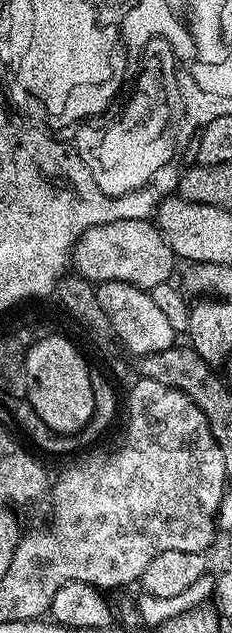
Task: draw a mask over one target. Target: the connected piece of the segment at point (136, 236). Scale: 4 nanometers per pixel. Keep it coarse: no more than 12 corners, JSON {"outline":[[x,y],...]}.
{"outline":[[113,220],[75,241],[92,284],[150,292],[177,259],[154,221]]}

